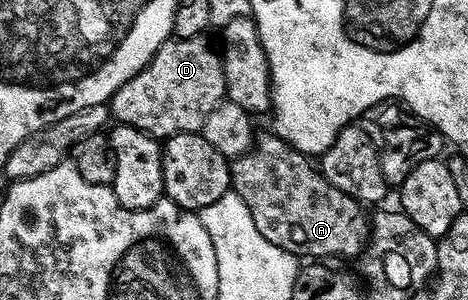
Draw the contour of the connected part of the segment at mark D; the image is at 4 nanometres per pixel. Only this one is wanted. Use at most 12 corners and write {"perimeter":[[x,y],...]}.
{"perimeter":[[166,40],[110,98],[159,141],[201,132],[226,94],[219,48]]}

